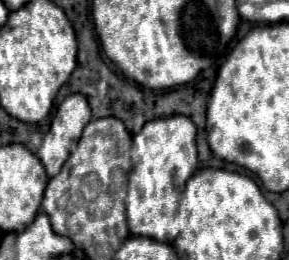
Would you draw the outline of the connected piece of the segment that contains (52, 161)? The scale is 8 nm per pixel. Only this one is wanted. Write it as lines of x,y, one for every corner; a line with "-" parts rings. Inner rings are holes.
81,94
67,96
51,122
51,130
45,134
43,144
37,152
47,174
53,178
59,174
63,162
81,138
83,128
91,122
91,108
87,98

